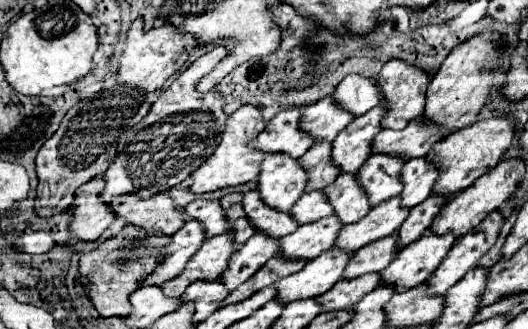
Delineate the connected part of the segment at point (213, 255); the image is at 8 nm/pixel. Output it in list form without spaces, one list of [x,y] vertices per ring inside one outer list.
[[[224,231],[204,243],[200,251],[188,261],[186,269],[168,283],[162,283],[162,289],[168,297],[180,297],[192,281],[198,279],[216,279],[228,267],[230,257],[236,253],[234,243],[236,231]]]

